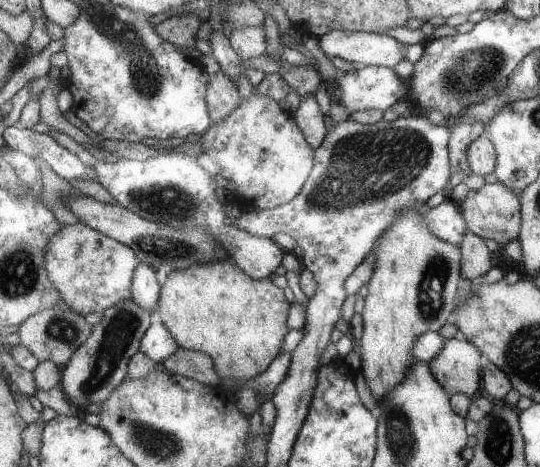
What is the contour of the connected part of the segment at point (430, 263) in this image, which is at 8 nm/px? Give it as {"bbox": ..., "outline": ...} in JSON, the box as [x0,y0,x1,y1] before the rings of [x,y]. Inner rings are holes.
{"bbox":[357,202,462,400],"outline":[[[417,202],[398,216],[397,221],[379,238],[374,251],[378,257],[375,275],[368,285],[365,309],[362,311],[363,333],[357,341],[362,357],[360,371],[374,399],[384,400],[390,391],[404,381],[416,357],[413,348],[417,340],[427,332],[438,332],[453,318],[458,301],[462,277],[462,249],[460,245],[450,244],[439,239],[425,223],[424,215],[430,210],[425,204]]]}

